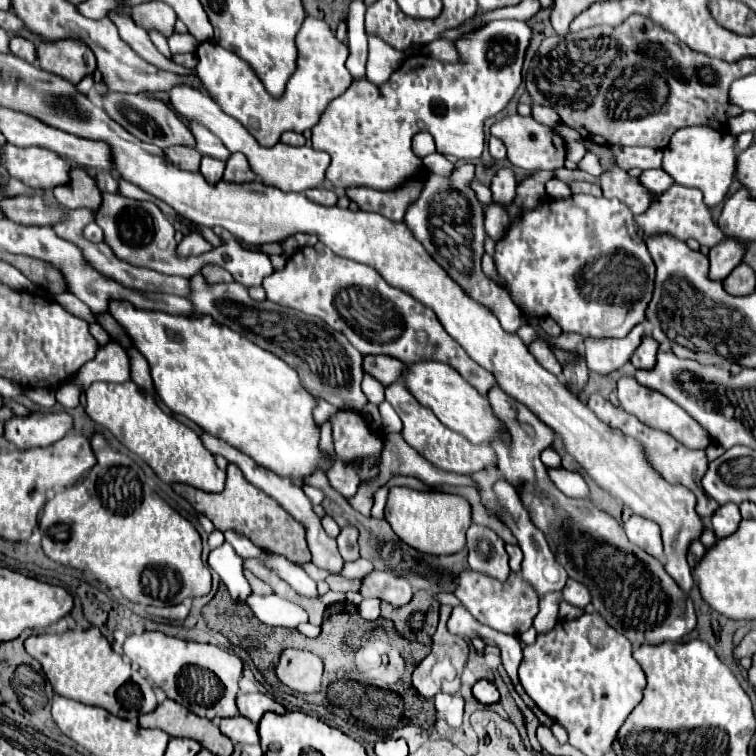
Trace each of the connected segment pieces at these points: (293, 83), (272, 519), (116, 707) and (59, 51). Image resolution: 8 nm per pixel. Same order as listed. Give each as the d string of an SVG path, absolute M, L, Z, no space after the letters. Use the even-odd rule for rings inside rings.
M307 16L301 26L301 36L297 36L297 70L291 76L287 90L283 98L275 100L271 98L255 72L249 68L249 64L243 64L239 56L233 52L221 48L215 40L207 40L199 44L197 48L197 76L207 87L208 95L219 104L223 112L227 112L231 118L239 120L247 132L261 144L261 146L275 146L279 142L279 136L287 130L305 132L313 128L323 114L325 106L341 96L349 84L351 84L351 72L345 68L345 60L349 56L349 48L335 38L331 28L319 20Z
M235 464L227 466L227 486L221 494L207 494L187 484L173 484L173 490L179 496L183 496L197 512L207 516L215 524L217 530L223 530L223 532L235 530L247 536L255 546L269 552L283 554L295 564L311 562L311 554L305 540L305 528L299 522L295 522L293 516L285 512L277 500L273 500L271 496L267 496L265 492L249 484Z
M99 628L67 630L63 634L33 634L25 640L25 650L41 666L57 694L83 704L101 706L115 716L135 720L157 706L153 686L145 680L143 686L133 680L131 666L109 646Z
M77 40L59 42L39 42L37 44L39 68L45 72L55 72L71 84L79 84L85 76L95 72L93 52Z

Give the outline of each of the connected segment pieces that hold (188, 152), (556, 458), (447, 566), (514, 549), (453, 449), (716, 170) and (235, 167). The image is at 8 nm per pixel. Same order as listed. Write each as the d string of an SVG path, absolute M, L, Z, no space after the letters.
M173 146L165 150L167 158L173 162L175 168L187 170L187 172L199 172L199 162L201 154L195 148L185 148L185 146Z
M551 447L545 449L541 453L541 460L547 467L550 467L550 468L561 467L561 457Z
M315 470L311 476L305 476L303 478L305 484L309 486L315 486L319 490L323 490L325 494L325 500L321 502L321 506L327 510L327 514L331 518L335 518L335 522L343 528L343 526L355 526L359 530L359 548L361 548L361 558L369 560L375 570L381 570L381 572L391 572L399 578L405 578L409 580L409 584L413 586L413 590L425 590L425 592L431 592L431 594L437 594L437 592L453 592L453 588L457 586L457 576L459 572L465 568L463 566L463 560L465 560L465 552L459 552L459 554L453 554L453 556L427 556L427 554L421 554L417 550L413 550L411 546L403 544L395 532L391 530L391 526L385 522L385 520L375 520L375 518L367 518L367 516L361 516L359 512L355 512L347 500L343 500L341 494L337 494L329 482L327 482L327 476L325 472L321 470Z
M505 546L507 554L509 554L509 566L513 572L521 572L521 560L523 560L523 552L519 546Z
M395 382L395 384L385 386L385 400L395 408L395 412L399 414L399 418L403 422L403 430L401 430L403 440L407 440L407 444L411 444L411 448L415 448L423 458L427 458L437 468L447 470L447 472L455 472L455 474L475 474L483 468L489 468L491 464L497 466L497 456L495 456L495 450L491 448L491 444L471 444L463 436L445 428L429 408L421 406L407 392L403 382Z
M691 126L681 128L671 136L671 144L663 150L661 168L673 178L675 184L687 188L699 188L703 192L703 202L709 208L721 204L727 196L727 190L735 174L735 148L733 136L729 132L717 132L709 126Z
M241 152L231 154L231 158L227 160L223 180L233 182L233 184L243 184L243 182L253 182L255 180L255 174L251 172L249 162L247 162L247 158Z

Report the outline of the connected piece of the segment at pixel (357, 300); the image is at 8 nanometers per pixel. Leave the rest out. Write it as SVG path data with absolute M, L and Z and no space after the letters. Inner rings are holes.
M317 242L311 248L297 250L291 258L287 258L287 264L283 270L275 270L271 276L267 276L263 280L263 288L267 292L267 300L293 308L293 310L299 310L309 316L319 316L327 326L335 328L337 332L343 332L343 336L347 336L347 340L363 356L385 354L385 356L397 358L405 364L419 362L419 360L445 362L445 364L453 366L483 396L487 396L487 388L497 386L495 376L489 370L485 370L483 366L479 366L475 360L471 360L467 356L467 352L455 340L451 340L451 336L447 336L447 332L443 332L443 326L439 324L439 320L435 320L435 312L431 312L431 308L419 304L419 300L415 300L413 296L407 296L407 292L399 292L399 288L391 288L383 280L383 276L379 276L379 272L375 272L375 268L367 268L367 264L359 264L359 262L351 262L347 258L335 256L335 252L331 252L325 244ZM417 332L425 332L427 342L421 342L417 338Z

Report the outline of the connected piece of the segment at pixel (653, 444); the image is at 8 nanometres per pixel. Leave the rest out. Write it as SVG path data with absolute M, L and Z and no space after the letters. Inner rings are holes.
M593 394L593 396L589 398L589 408L591 408L591 410L597 414L597 418L603 420L605 424L611 424L611 426L623 430L625 434L631 434L633 438L637 438L637 440L643 444L645 454L647 454L647 458L651 460L651 464L657 468L657 472L659 472L667 482L671 482L671 484L683 484L683 486L687 486L689 490L693 490L695 496L697 496L697 514L703 518L703 522L709 524L709 520L711 520L711 516L715 514L715 510L719 508L719 504L717 504L715 500L711 500L711 498L703 492L703 488L701 488L701 484L699 484L699 480L701 480L703 474L707 472L707 456L705 456L705 450L689 450L689 448L685 448L685 446L683 446L681 442L677 442L671 434L661 432L661 430L653 430L653 428L641 424L635 416L623 412L621 408L615 408L611 402L603 400L599 394Z

